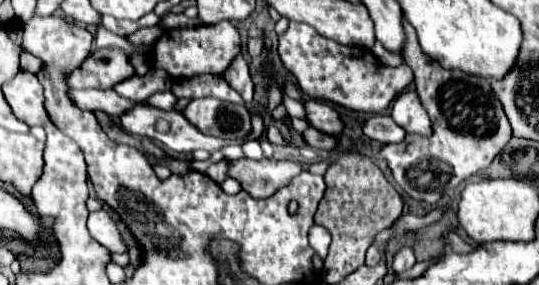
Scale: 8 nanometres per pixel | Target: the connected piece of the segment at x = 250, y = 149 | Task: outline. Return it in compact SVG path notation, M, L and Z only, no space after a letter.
M251 140L251 142L243 144L243 152L245 152L245 156L251 158L251 160L263 160L263 158L265 158L265 156L263 156L263 150L261 150L261 146L259 146L257 140Z

